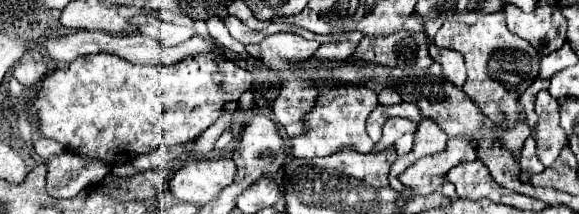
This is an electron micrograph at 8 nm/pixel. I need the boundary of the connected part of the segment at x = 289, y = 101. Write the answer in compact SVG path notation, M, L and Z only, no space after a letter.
M276 33L276 35L266 37L258 45L246 47L250 55L260 59L280 79L280 93L278 93L278 97L274 101L274 121L280 123L290 137L306 135L306 123L304 123L302 115L306 115L306 113L310 113L310 109L314 109L314 103L316 103L316 97L318 97L320 85L316 81L312 81L312 79L306 79L306 73L298 67L304 59L312 57L312 53L318 49L318 45L320 45L318 41L306 41L300 35Z

